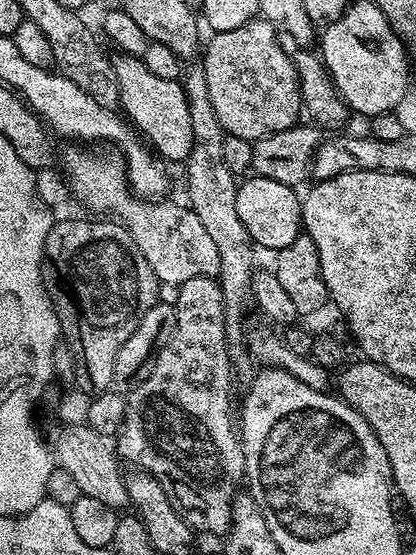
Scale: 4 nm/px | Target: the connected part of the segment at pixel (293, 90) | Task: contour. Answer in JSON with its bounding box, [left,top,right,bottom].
[203,17,302,141]

